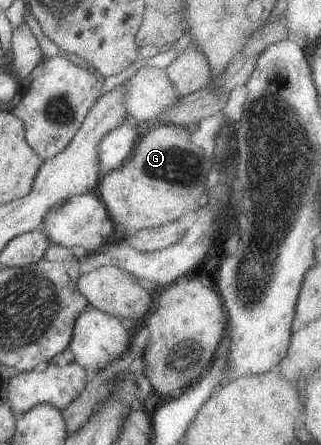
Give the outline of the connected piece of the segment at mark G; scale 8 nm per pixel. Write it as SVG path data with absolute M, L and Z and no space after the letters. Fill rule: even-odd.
M172 124L147 127L122 167L103 172L95 194L122 233L184 221L188 211L200 207L196 199L200 193L206 193L204 189L210 189L206 175L212 165L204 157L204 151L190 143L191 132L192 129Z

